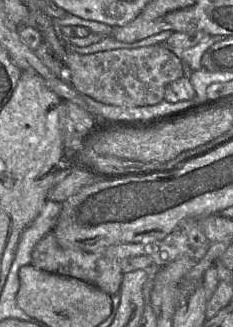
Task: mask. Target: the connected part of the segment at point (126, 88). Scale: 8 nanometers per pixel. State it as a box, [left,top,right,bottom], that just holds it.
[64,44,184,107]

